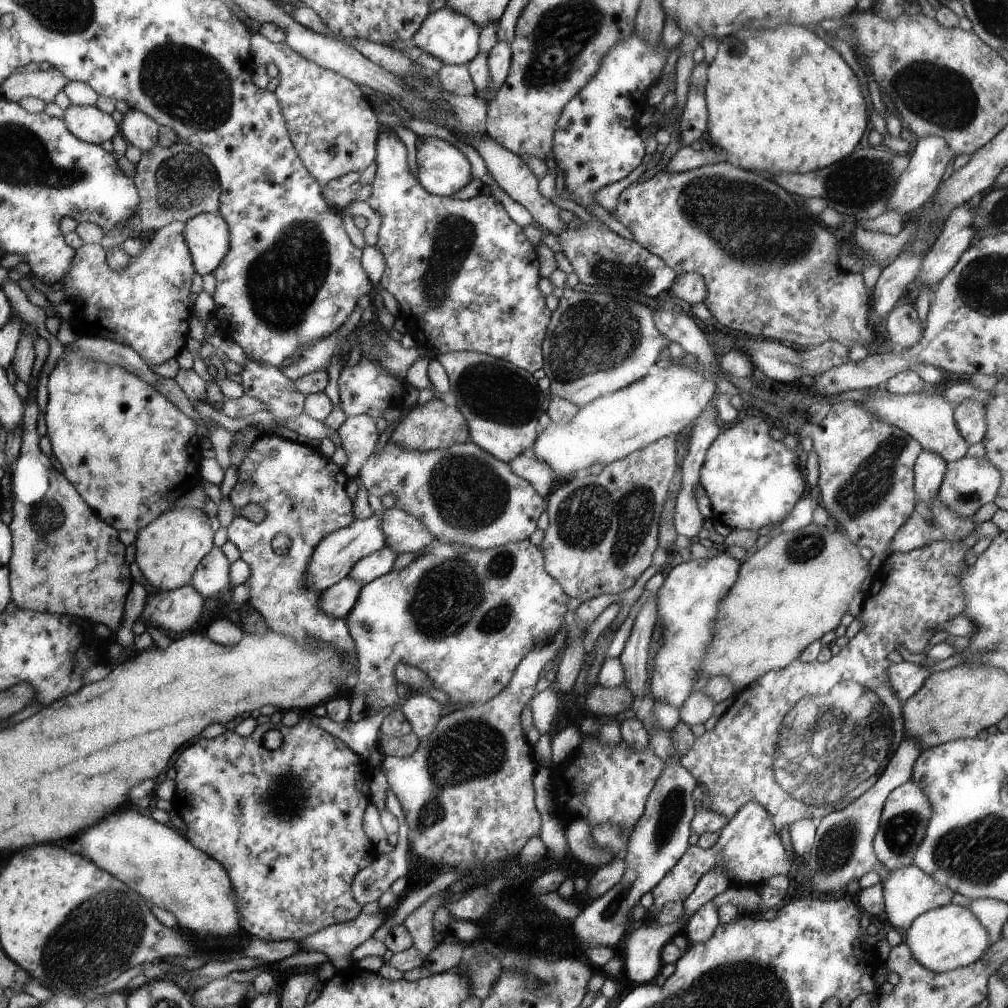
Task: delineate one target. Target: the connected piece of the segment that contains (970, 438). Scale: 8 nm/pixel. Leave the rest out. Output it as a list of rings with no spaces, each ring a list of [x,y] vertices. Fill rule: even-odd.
[[[964,400],[957,405],[954,412],[957,418],[957,426],[966,444],[972,446],[981,442],[986,435],[986,406],[978,400]]]

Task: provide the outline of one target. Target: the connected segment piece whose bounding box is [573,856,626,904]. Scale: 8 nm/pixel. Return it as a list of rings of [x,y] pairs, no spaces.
[[[617,856],[616,860],[612,860],[610,864],[598,868],[596,874],[588,882],[587,889],[583,892],[576,892],[573,898],[587,904],[603,896],[614,884],[620,882],[625,869],[623,857]]]

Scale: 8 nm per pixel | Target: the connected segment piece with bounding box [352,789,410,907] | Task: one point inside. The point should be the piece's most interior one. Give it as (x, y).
(369, 884)

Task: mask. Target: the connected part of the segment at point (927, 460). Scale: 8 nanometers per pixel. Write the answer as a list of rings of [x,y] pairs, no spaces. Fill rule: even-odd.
[[[924,450],[917,460],[916,479],[914,488],[916,489],[916,502],[932,504],[932,498],[937,496],[940,484],[944,480],[947,470],[947,462],[932,450]]]

